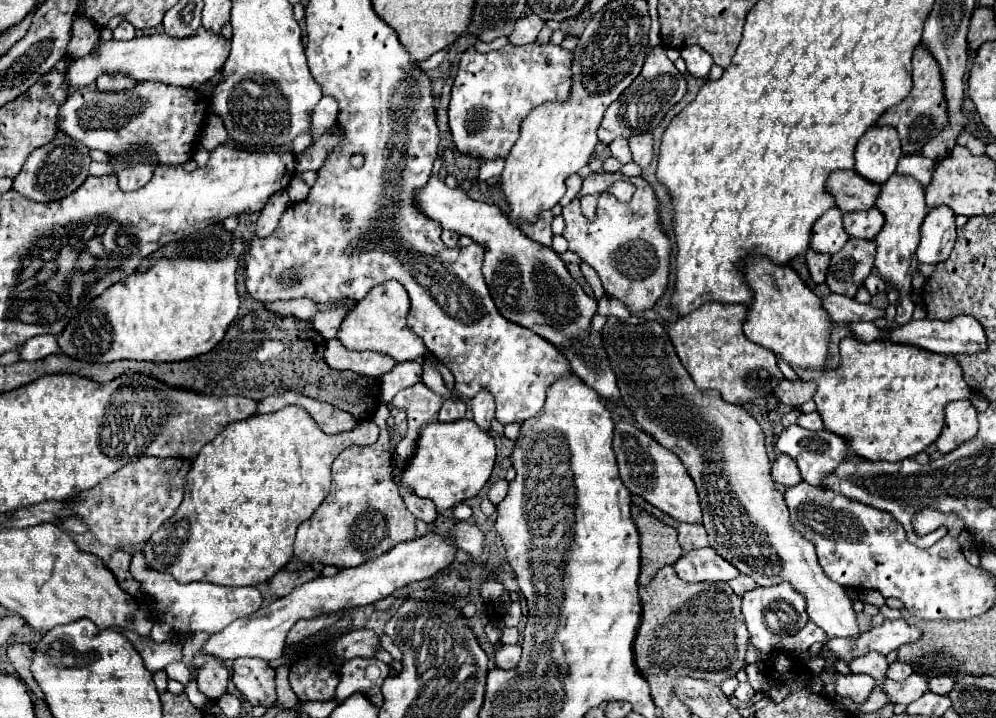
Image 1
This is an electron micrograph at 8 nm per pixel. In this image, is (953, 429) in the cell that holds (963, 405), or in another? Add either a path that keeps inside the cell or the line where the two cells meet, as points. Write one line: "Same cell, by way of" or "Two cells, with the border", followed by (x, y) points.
Same cell, by way of (957, 429)

